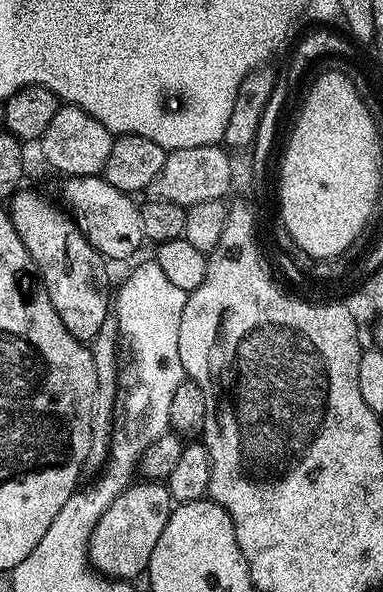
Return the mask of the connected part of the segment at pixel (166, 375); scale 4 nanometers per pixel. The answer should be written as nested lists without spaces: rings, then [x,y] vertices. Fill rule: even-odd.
[[[156,261],[142,263],[116,291],[116,314],[121,342],[130,350],[130,375],[134,380],[120,399],[120,415],[126,418],[126,431],[142,445],[157,441],[170,431],[168,412],[176,385],[184,377],[180,361],[180,317],[187,292],[176,289]]]

